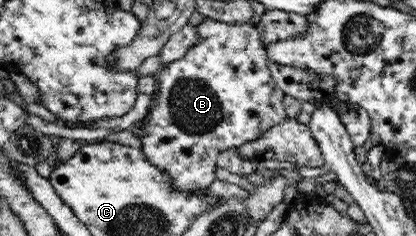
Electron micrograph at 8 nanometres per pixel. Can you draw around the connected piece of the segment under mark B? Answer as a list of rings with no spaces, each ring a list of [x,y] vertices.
[[[206,18],[202,23],[197,25],[197,27],[200,41],[198,41],[188,53],[185,53],[177,60],[167,63],[166,67],[160,70],[156,75],[158,93],[157,105],[150,113],[146,128],[140,133],[140,148],[143,150],[143,154],[147,157],[148,161],[152,162],[152,165],[160,165],[160,169],[164,169],[163,172],[167,173],[168,177],[172,177],[171,184],[176,185],[176,189],[207,189],[208,186],[217,179],[214,175],[214,171],[216,171],[218,155],[220,155],[224,149],[235,149],[247,141],[255,140],[258,136],[264,135],[271,127],[287,119],[283,105],[285,93],[278,87],[276,80],[272,77],[268,60],[266,60],[267,54],[265,53],[265,49],[263,49],[260,33],[257,31],[255,22],[252,21],[250,24],[233,24]]]

